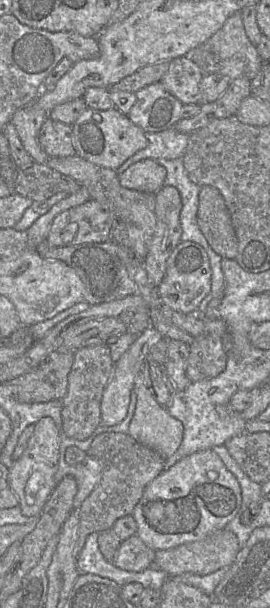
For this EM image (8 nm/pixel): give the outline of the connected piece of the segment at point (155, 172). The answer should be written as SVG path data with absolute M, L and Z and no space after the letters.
M140 160L119 174L118 179L127 189L156 194L164 186L166 169L154 160Z

